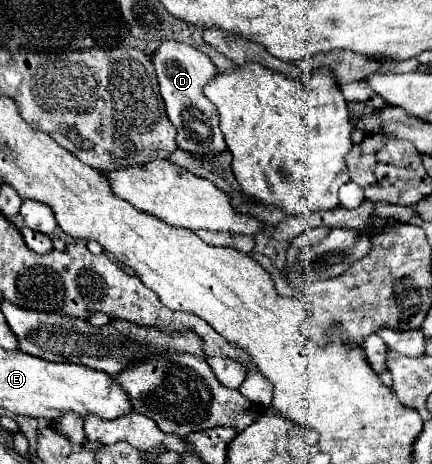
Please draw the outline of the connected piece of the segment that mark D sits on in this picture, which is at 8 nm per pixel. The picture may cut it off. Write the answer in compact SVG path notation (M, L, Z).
M167 40L155 50L153 64L159 80L159 92L165 100L167 116L177 128L177 146L181 150L199 156L223 152L227 146L225 146L223 132L219 130L219 114L215 110L215 104L211 104L211 100L203 94L203 86L217 72L211 58L185 42Z

